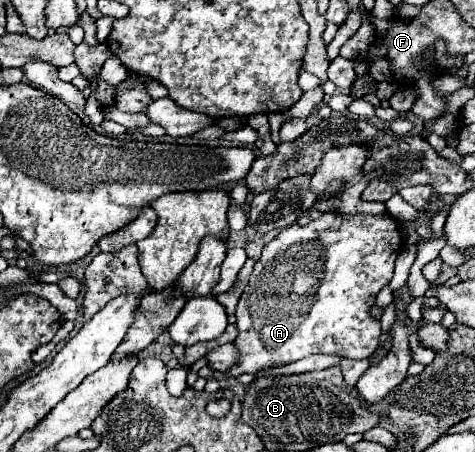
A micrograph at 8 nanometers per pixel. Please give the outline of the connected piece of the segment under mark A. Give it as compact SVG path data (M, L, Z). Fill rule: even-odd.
M325 212L319 220L313 220L309 226L289 226L285 230L281 230L281 234L271 240L265 248L261 258L255 262L255 268L251 272L249 284L245 286L245 292L241 294L241 300L237 304L237 328L239 328L239 336L235 340L239 352L241 352L241 360L227 369L230 378L238 378L239 374L247 372L247 374L255 374L255 370L261 368L269 368L273 364L289 364L295 360L301 360L305 356L311 354L337 354L337 356L345 356L345 358L369 358L377 344L379 344L379 334L381 334L381 324L377 320L373 320L369 316L369 308L375 304L375 296L379 294L379 290L389 284L389 280L393 278L393 266L395 260L399 256L401 250L401 236L399 236L399 228L395 224L395 220L385 214L385 216L369 216L369 214L355 214L355 216L345 216L341 218L337 212Z

